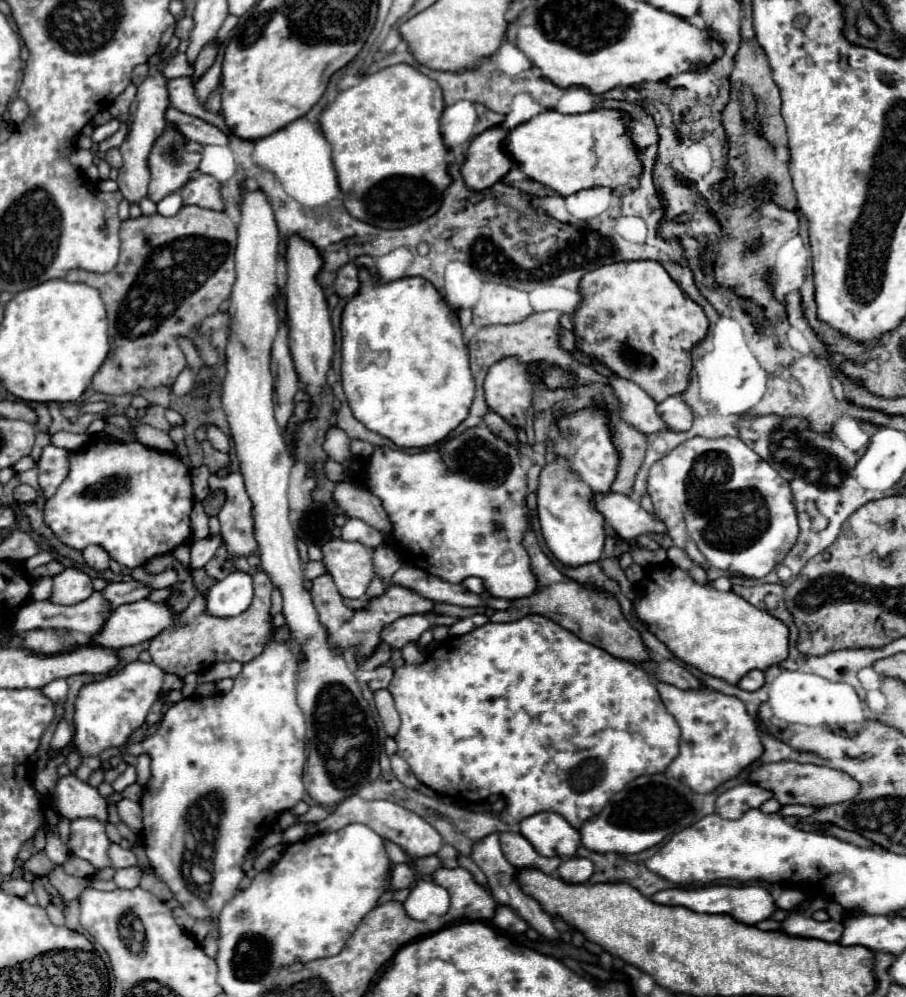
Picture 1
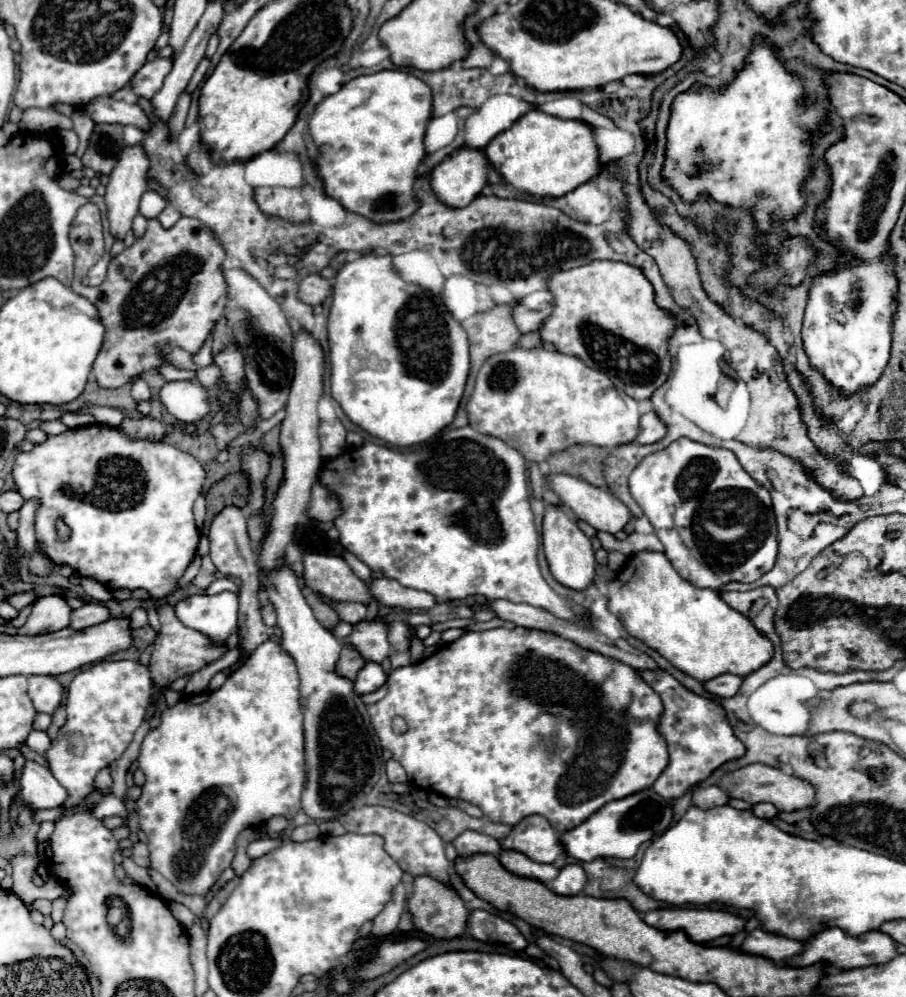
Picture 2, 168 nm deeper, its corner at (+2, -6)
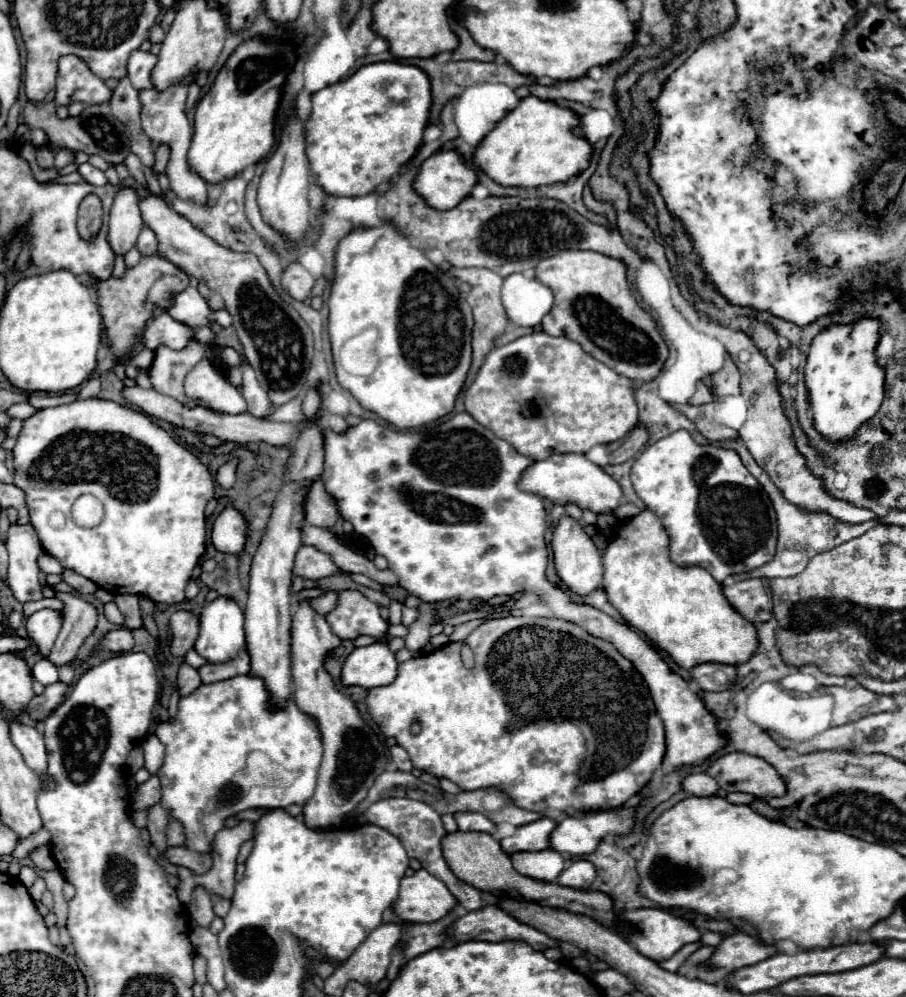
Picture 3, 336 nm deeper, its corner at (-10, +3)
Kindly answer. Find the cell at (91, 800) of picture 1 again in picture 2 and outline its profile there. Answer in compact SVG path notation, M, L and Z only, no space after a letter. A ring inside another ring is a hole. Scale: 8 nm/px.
M26 759L20 775L20 791L14 797L16 803L26 809L50 809L60 807L66 797L66 789L52 777L50 769Z

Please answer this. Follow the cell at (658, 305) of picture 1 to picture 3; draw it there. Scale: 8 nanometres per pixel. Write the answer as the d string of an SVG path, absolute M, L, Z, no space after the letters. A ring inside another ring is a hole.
M586 250L558 252L542 260L536 266L536 280L554 292L554 306L542 320L542 328L550 336L576 340L584 352L632 382L652 382L670 352L654 318L634 298L626 272L622 260Z

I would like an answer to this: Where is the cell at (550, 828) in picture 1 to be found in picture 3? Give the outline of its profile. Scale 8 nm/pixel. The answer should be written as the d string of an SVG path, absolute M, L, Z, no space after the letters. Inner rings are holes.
M548 816L538 818L536 822L518 826L512 836L500 840L502 850L506 854L514 854L514 852L520 852L520 850L534 852L534 850L550 848L550 834L552 834L554 828L556 828L556 820L552 820Z

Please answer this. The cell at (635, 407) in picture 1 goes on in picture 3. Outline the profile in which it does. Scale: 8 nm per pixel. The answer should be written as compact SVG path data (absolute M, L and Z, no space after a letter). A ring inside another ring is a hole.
M534 332L534 334L530 334L530 336L522 336L522 338L518 338L518 340L510 342L510 344L504 344L504 346L494 348L494 350L486 356L486 360L484 360L484 364L482 364L482 368L480 368L476 380L472 382L472 386L464 392L464 404L466 404L466 412L468 412L478 424L484 424L484 426L490 428L496 436L500 436L502 440L508 440L520 454L530 456L530 458L534 458L534 460L546 460L548 456L552 456L552 454L556 454L556 452L560 452L560 454L586 454L586 452L588 452L592 446L596 446L596 444L616 442L616 440L624 438L624 436L638 424L638 404L636 404L636 398L634 398L634 384L632 384L630 380L618 376L618 372L614 372L612 368L608 368L608 366L602 364L600 360L588 356L588 354L580 348L580 344L576 344L574 340L548 336L546 332Z

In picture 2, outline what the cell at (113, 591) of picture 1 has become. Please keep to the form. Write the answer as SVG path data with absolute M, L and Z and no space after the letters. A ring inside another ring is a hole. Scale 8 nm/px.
M88 601L80 609L72 611L72 615L70 615L70 627L80 631L80 629L86 629L86 627L104 623L108 619L110 619L110 613L108 613L108 609L102 603Z

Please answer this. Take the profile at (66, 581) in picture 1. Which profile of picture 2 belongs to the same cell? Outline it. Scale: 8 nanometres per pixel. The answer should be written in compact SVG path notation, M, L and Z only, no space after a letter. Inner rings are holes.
M60 593L40 597L34 603L34 609L28 621L18 629L18 633L20 635L46 635L46 633L60 631L70 625L70 613L72 609L66 605Z

